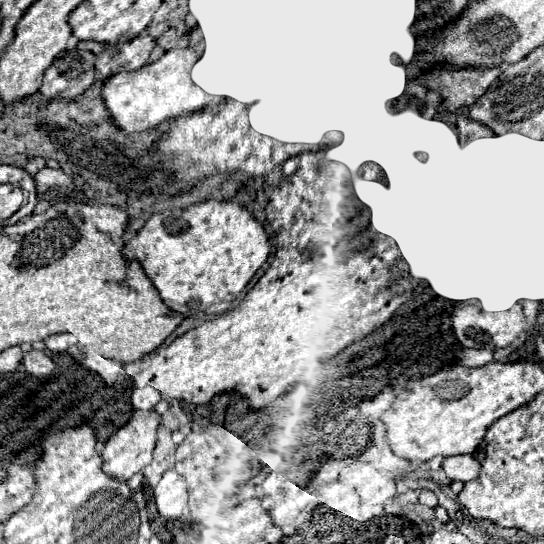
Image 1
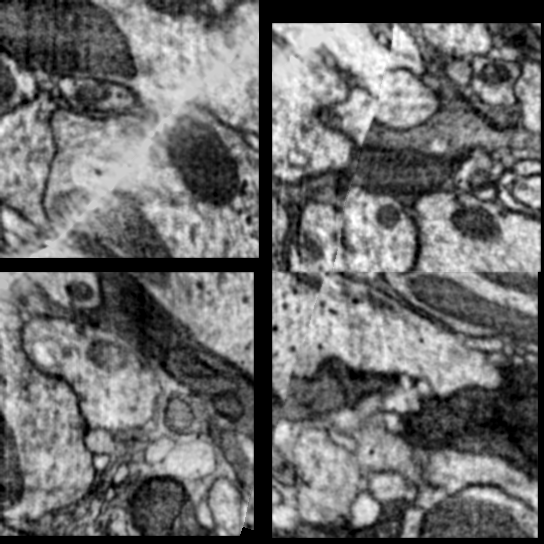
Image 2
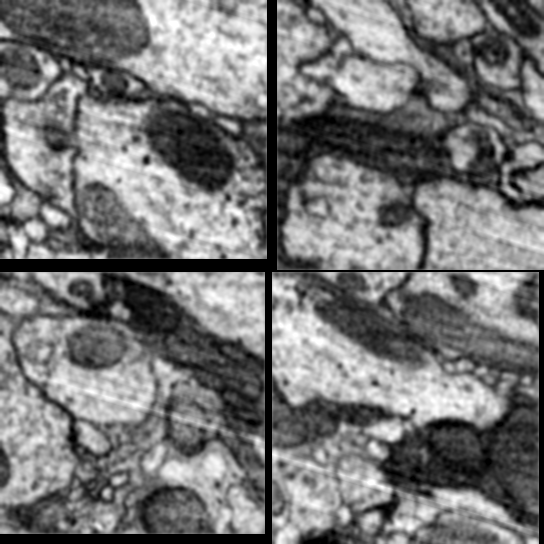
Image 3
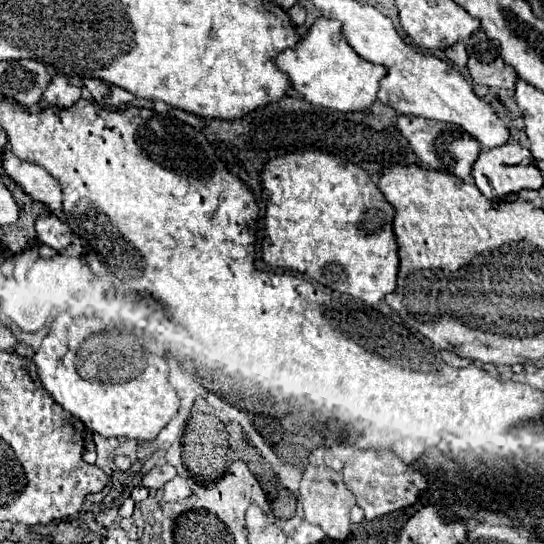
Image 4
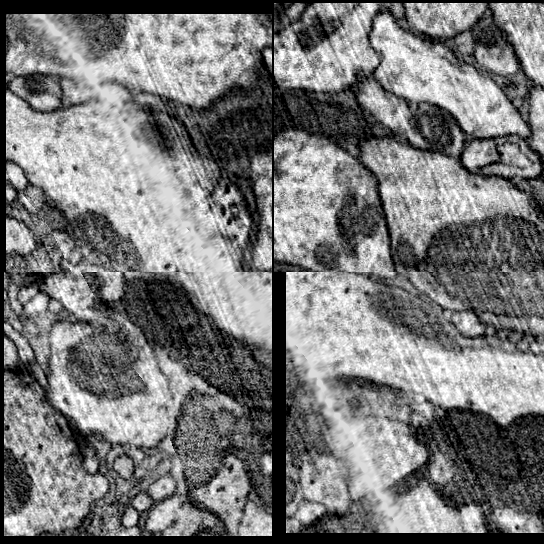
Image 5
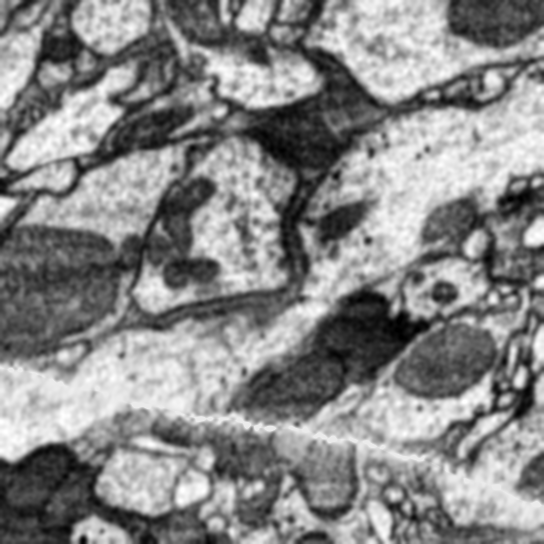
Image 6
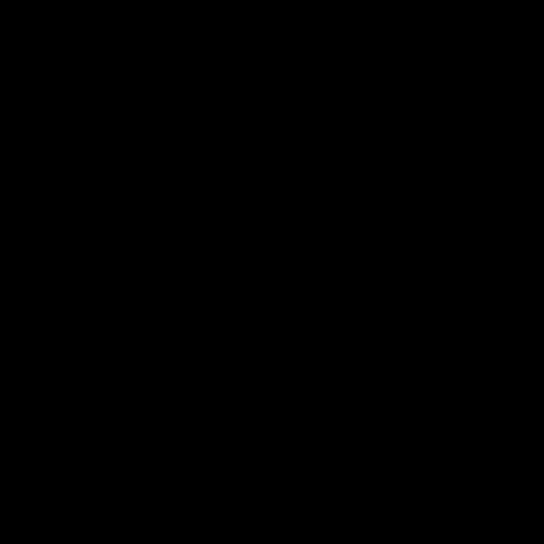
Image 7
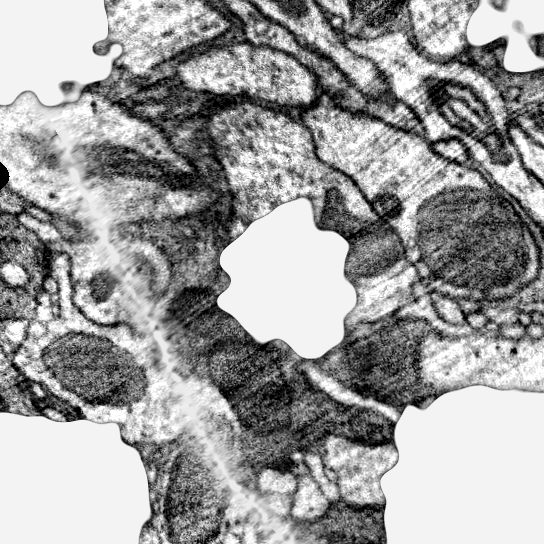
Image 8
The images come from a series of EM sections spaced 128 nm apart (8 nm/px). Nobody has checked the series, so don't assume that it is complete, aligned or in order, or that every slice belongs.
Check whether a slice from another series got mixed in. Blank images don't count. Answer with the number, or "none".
none

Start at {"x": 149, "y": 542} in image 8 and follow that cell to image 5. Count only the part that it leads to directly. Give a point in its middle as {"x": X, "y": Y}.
{"x": 162, "y": 515}

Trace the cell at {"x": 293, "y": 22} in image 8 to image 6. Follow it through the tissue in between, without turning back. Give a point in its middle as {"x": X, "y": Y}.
{"x": 294, "y": 8}

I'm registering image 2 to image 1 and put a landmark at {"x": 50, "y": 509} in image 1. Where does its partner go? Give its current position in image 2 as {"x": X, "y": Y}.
{"x": 532, "y": 517}

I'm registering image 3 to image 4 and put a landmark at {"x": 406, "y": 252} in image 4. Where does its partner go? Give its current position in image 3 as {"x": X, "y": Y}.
{"x": 420, "y": 251}

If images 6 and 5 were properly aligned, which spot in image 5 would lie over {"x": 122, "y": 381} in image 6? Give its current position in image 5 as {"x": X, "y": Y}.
{"x": 414, "y": 345}

